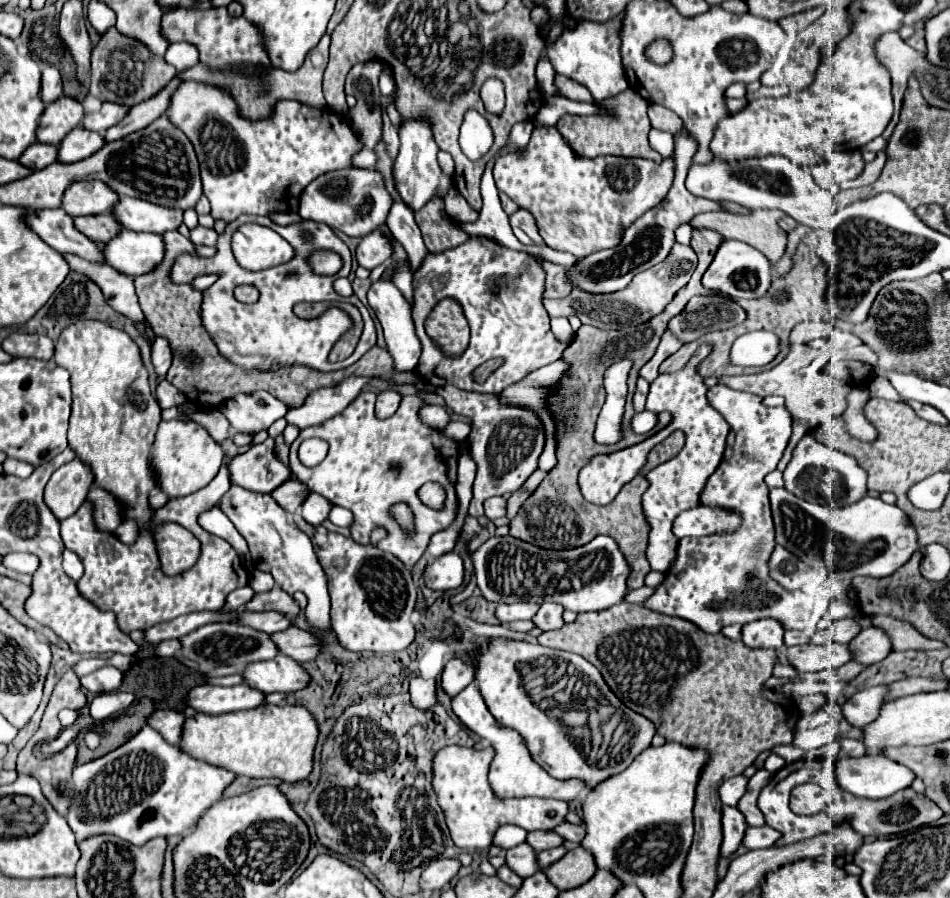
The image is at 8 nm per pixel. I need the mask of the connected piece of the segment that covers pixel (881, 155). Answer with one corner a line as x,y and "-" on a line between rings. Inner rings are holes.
879,150
877,156
875,156
875,160
869,162
869,164
865,164
863,174
851,182
851,188
859,188
859,186
869,186
869,184
873,184
873,182
879,178
879,174
881,174
883,164
885,164
885,150

